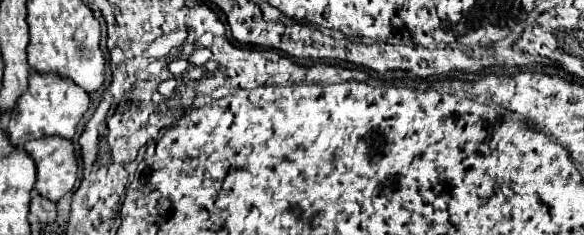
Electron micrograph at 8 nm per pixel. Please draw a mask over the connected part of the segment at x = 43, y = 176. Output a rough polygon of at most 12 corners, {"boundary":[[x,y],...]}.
{"boundary":[[71,141],[25,143],[37,165],[35,191],[57,203],[77,181]]}

